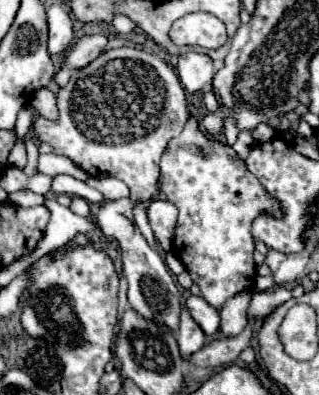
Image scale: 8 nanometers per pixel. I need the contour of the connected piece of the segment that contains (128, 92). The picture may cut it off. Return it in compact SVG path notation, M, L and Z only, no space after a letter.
M133 47L105 51L87 67L71 75L69 83L57 93L57 105L57 121L37 117L33 123L33 129L43 143L49 143L57 155L67 155L69 159L73 159L91 177L105 179L111 175L121 179L131 189L131 197L135 201L149 201L159 195L159 159L169 139L181 133L185 121L189 119L185 91L171 65L167 65L153 53Z

